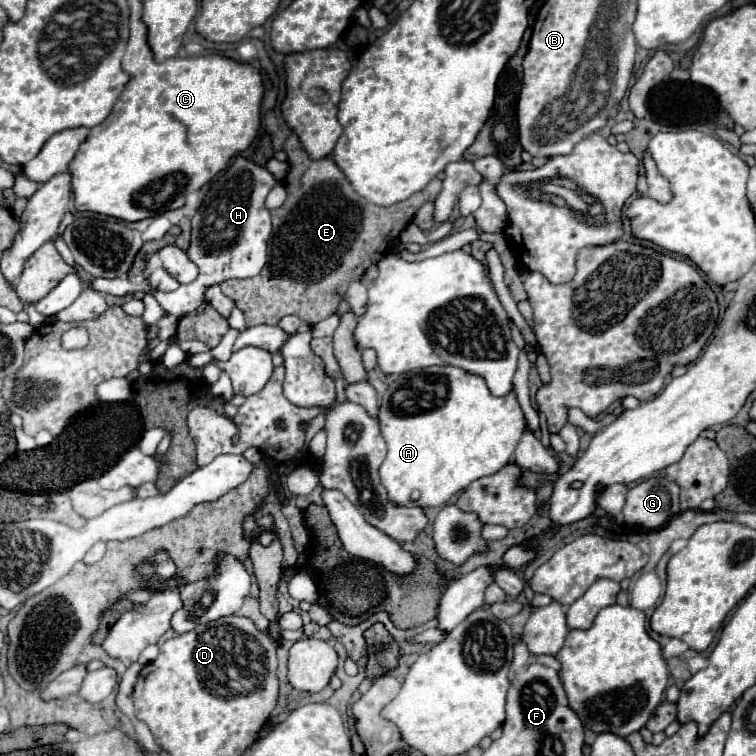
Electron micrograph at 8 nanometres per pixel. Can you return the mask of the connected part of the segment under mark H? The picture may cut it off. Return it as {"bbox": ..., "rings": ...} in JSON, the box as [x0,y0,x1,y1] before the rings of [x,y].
{"bbox":[92,156,276,318],"rings":[[[236,156],[230,168],[214,178],[200,210],[192,218],[192,240],[188,248],[188,258],[198,266],[198,278],[192,284],[180,284],[174,292],[158,292],[152,290],[146,280],[130,282],[128,278],[92,278],[92,288],[112,296],[126,296],[130,292],[142,290],[156,296],[162,308],[176,318],[190,314],[200,304],[204,304],[204,294],[210,286],[234,278],[252,278],[264,268],[268,260],[266,246],[272,232],[270,210],[264,206],[264,200],[276,184],[276,178],[266,168],[254,164],[252,160],[246,160],[244,156]]]}

